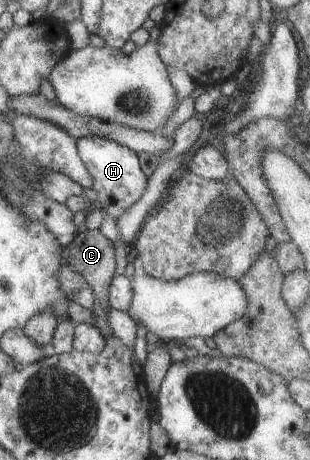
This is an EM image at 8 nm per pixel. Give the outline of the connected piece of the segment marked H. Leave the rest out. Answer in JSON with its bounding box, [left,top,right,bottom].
[76,137,147,220]

